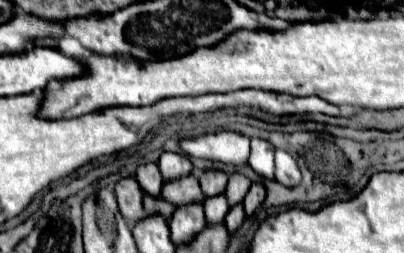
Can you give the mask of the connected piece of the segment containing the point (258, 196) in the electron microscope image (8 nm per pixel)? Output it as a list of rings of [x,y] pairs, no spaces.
[[[252,182],[246,198],[244,198],[244,210],[246,210],[246,216],[252,216],[254,210],[264,202],[266,198],[266,188],[260,184],[260,182]]]

